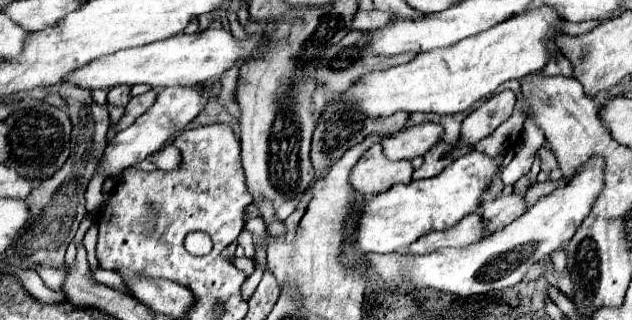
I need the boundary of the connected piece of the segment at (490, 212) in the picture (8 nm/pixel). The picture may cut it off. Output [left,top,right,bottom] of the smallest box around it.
[479,194,525,234]

